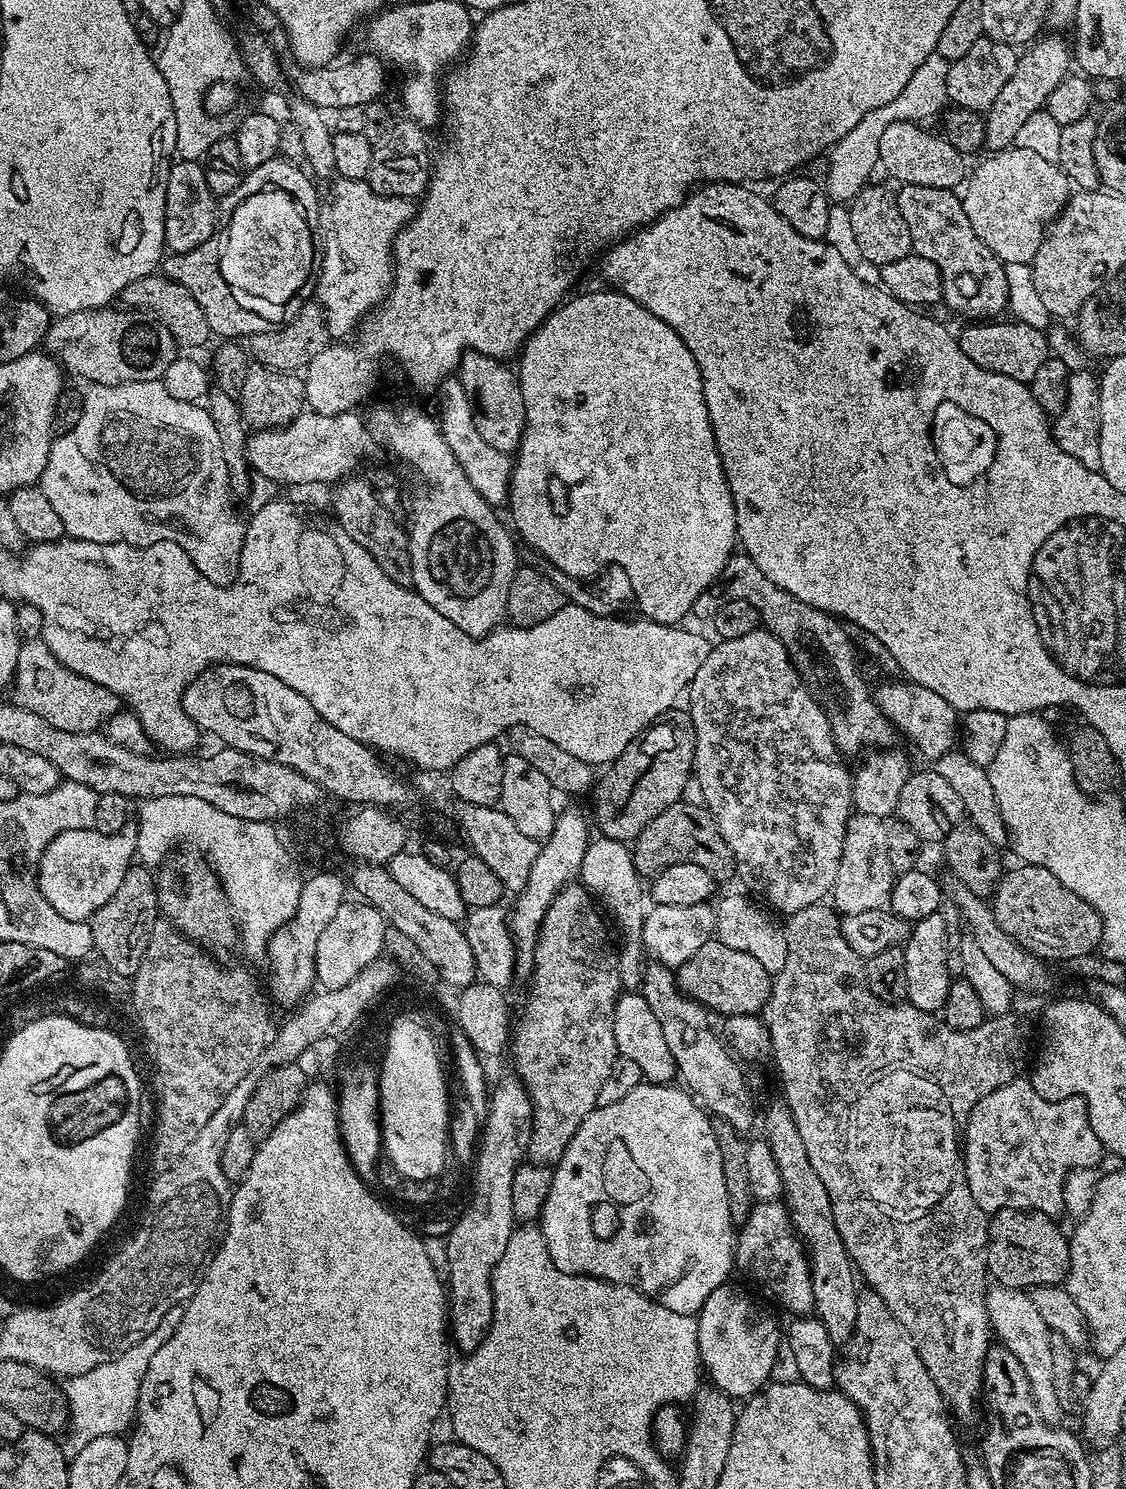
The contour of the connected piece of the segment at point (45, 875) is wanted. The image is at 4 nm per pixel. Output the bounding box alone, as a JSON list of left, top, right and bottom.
[38,826,137,921]

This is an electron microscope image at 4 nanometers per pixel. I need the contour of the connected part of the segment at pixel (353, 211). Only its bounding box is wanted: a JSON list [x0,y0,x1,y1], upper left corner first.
[315,179,414,326]

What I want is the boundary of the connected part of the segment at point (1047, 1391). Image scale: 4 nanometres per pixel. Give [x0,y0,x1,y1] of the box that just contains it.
[984,1286,1062,1422]

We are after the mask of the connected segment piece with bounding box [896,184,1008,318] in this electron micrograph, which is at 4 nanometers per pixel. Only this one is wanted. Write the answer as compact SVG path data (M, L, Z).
M903 185L896 192L896 205L900 217L906 222L912 239L912 251L922 258L930 258L942 274L944 287L943 307L968 318L996 318L1000 311L1008 308L1005 264L991 252L986 243L974 234L970 221L963 210L961 197L953 189L939 189L936 186Z

